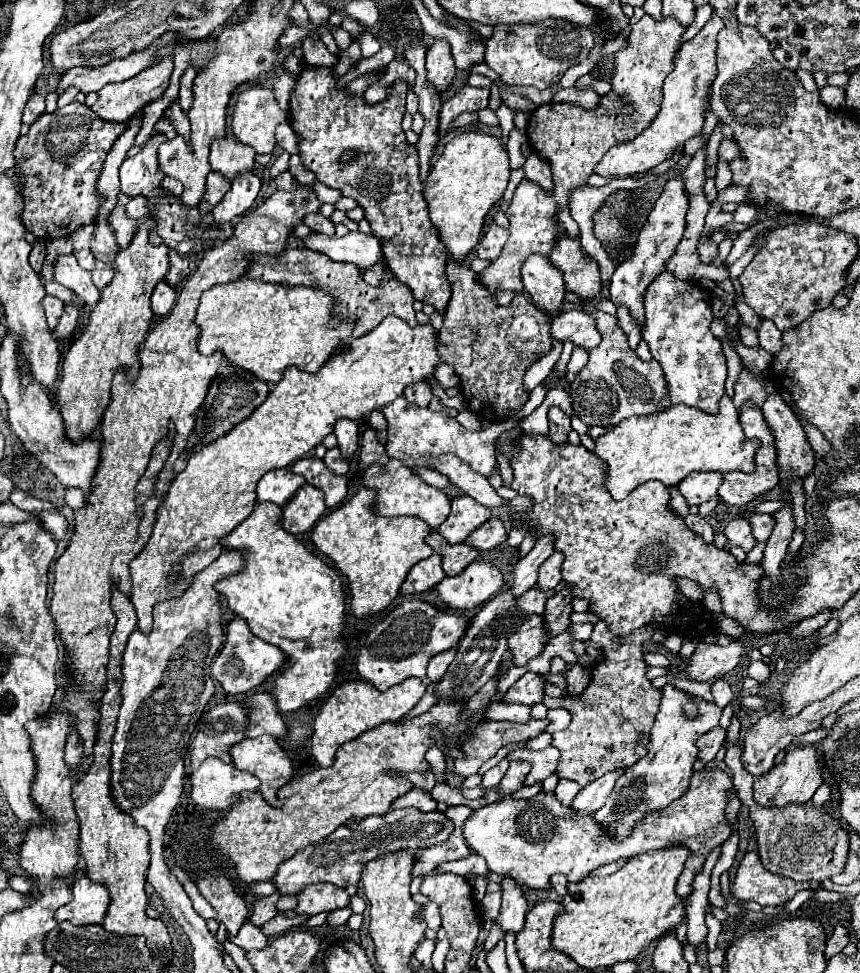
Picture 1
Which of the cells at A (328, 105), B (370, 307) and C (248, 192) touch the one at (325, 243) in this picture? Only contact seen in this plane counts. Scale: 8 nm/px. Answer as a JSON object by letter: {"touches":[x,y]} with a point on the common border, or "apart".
{"A":{"touches":[380,244]},"B":{"touches":[330,259]},"C":"apart"}

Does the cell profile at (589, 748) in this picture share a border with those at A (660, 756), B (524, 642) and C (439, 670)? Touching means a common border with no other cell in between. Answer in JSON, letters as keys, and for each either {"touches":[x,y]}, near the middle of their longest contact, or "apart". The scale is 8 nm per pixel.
{"A":{"touches":[656,713]},"B":"apart","C":"apart"}

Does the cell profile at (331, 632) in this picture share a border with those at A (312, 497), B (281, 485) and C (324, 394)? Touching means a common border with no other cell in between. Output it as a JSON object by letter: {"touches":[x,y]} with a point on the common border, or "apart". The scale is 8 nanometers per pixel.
{"A":{"touches":[282,524]},"B":{"touches":[270,502]},"C":{"touches":[236,526]}}

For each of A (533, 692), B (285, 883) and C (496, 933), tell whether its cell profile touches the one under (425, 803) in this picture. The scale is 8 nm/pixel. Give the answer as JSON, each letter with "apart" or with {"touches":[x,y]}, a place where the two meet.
{"A":"apart","B":{"touches":[414,808]},"C":"apart"}

